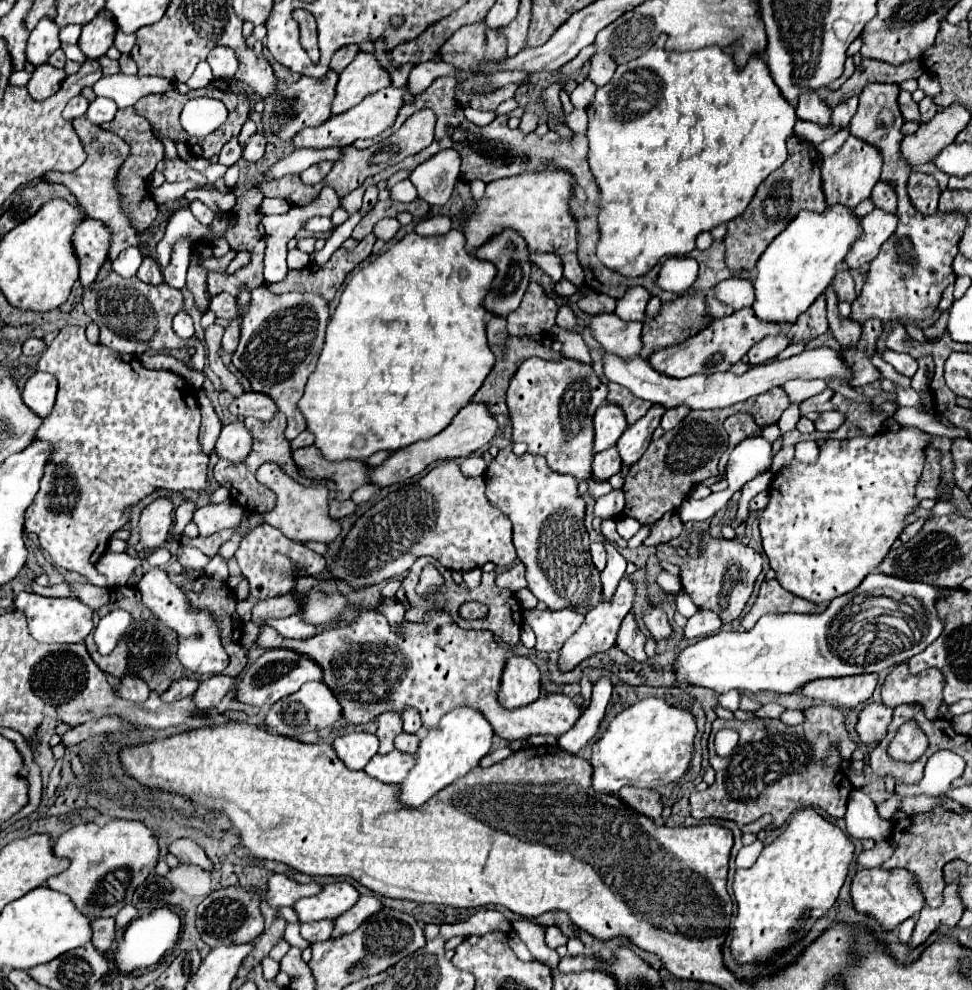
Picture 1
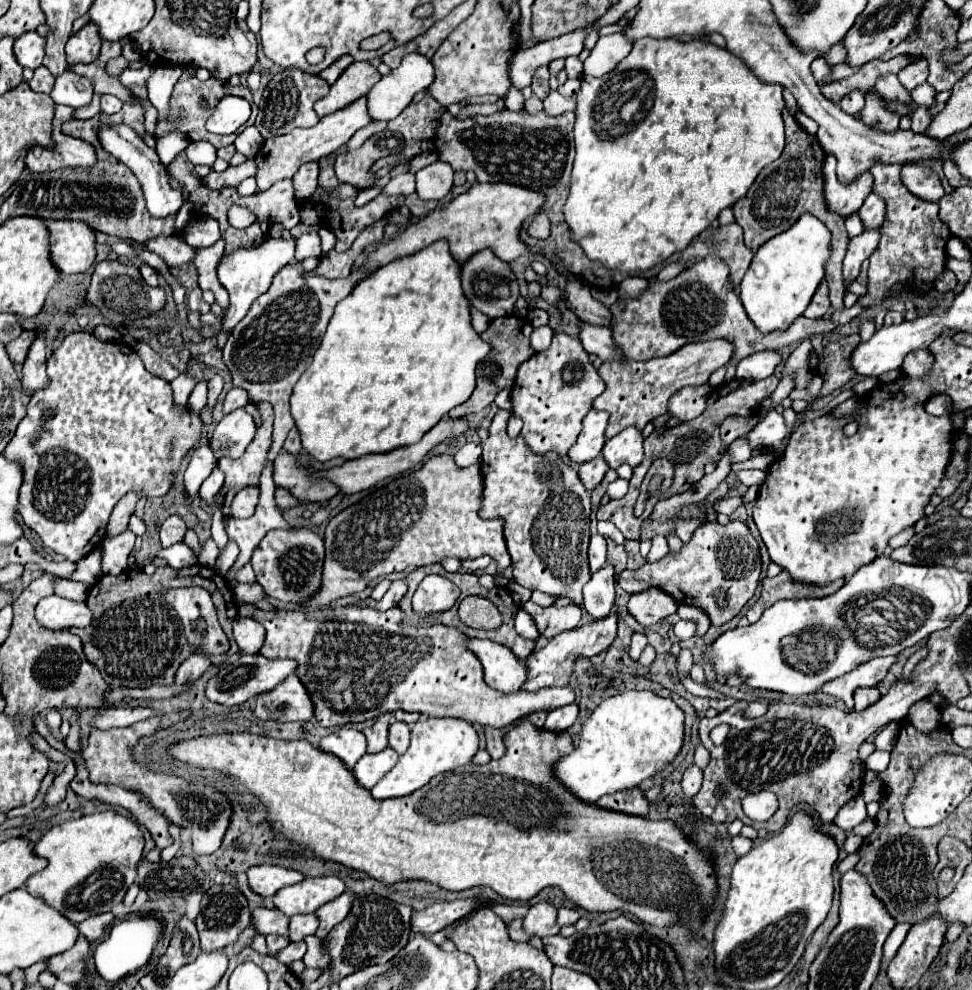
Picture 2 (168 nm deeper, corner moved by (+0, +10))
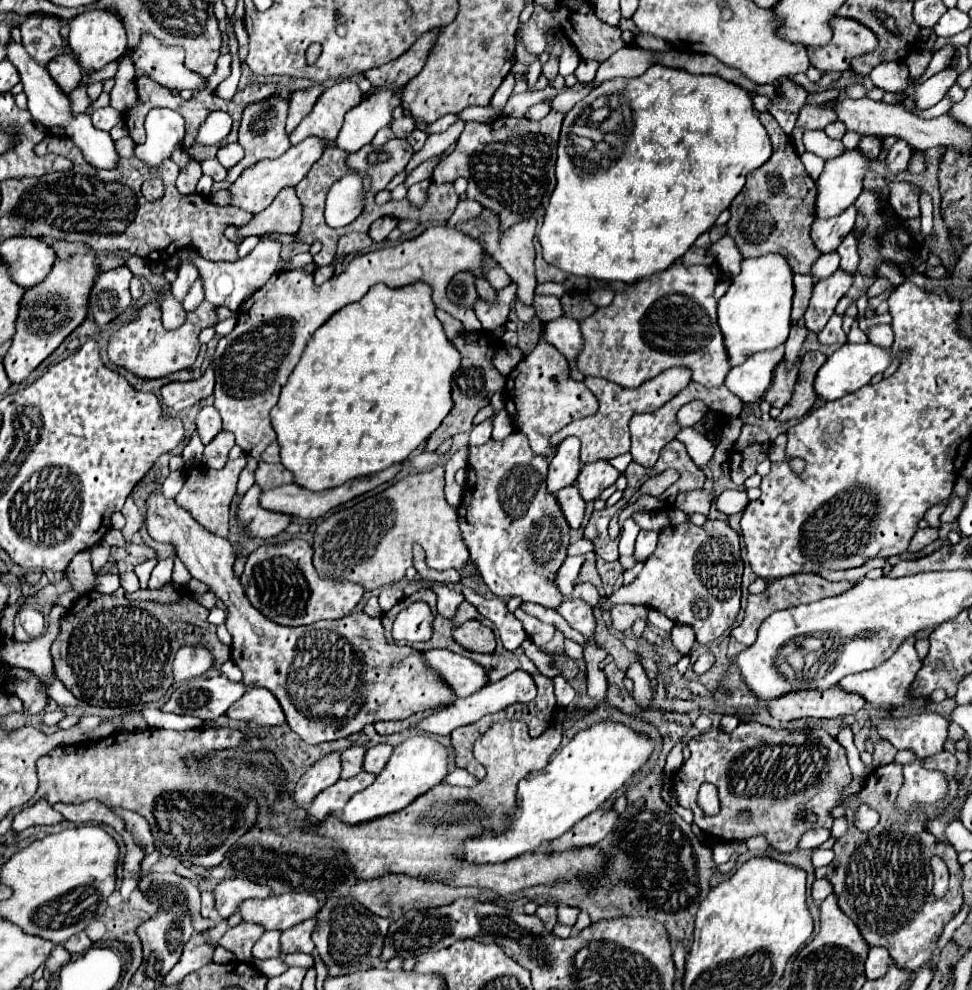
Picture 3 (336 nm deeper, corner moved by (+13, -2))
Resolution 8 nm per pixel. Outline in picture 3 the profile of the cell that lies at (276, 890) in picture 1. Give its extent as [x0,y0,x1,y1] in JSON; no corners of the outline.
[215,879,271,919]

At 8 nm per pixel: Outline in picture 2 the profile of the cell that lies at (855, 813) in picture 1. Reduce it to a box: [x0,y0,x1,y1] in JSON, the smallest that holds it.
[834,797,866,831]

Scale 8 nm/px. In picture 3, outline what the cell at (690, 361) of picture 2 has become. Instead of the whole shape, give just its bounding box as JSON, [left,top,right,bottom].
[551,367,691,463]

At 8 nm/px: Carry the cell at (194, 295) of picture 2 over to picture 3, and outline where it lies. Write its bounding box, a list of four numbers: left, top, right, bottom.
[175,263,199,291]

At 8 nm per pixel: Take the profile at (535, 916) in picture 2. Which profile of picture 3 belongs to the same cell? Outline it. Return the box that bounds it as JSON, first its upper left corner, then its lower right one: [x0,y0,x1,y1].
[535,905,557,931]

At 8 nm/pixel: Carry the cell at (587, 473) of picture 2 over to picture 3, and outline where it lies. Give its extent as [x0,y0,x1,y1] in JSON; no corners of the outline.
[557,485,585,529]

